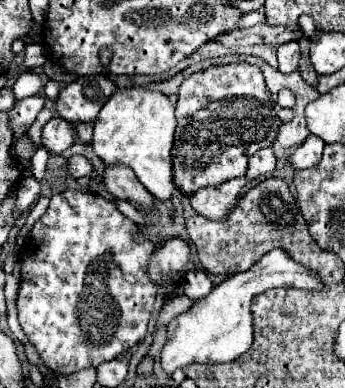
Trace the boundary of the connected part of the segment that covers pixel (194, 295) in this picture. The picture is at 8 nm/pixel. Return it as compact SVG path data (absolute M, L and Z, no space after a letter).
M189 270L185 274L183 294L189 296L193 302L205 298L211 290L213 290L213 282L209 280L209 276L203 270Z

